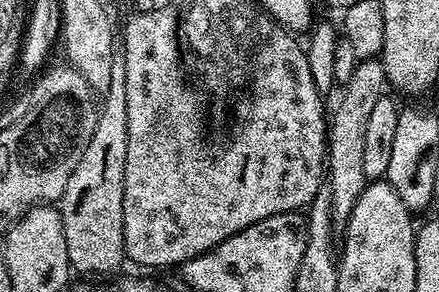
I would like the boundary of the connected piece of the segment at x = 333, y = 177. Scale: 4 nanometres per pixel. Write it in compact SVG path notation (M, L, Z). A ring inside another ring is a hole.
M364 58L357 65L349 77L341 103L329 119L327 188L332 193L333 216L339 221L348 220L355 203L368 185L369 178L364 170L364 139L372 110L385 95L388 86L385 67L380 60Z

